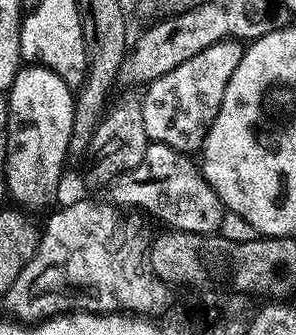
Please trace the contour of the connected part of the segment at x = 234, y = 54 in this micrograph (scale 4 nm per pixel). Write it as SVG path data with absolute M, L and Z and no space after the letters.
M222 40L201 50L201 54L193 54L189 62L181 62L177 70L169 70L169 74L150 81L146 85L147 93L142 93L141 96L145 114L145 134L148 141L164 144L178 152L198 153L202 149L204 138L207 137L209 126L213 126L213 118L217 118L221 98L225 98L225 86L229 86L229 78L233 78L233 70L237 70L244 51L244 45L240 41Z

